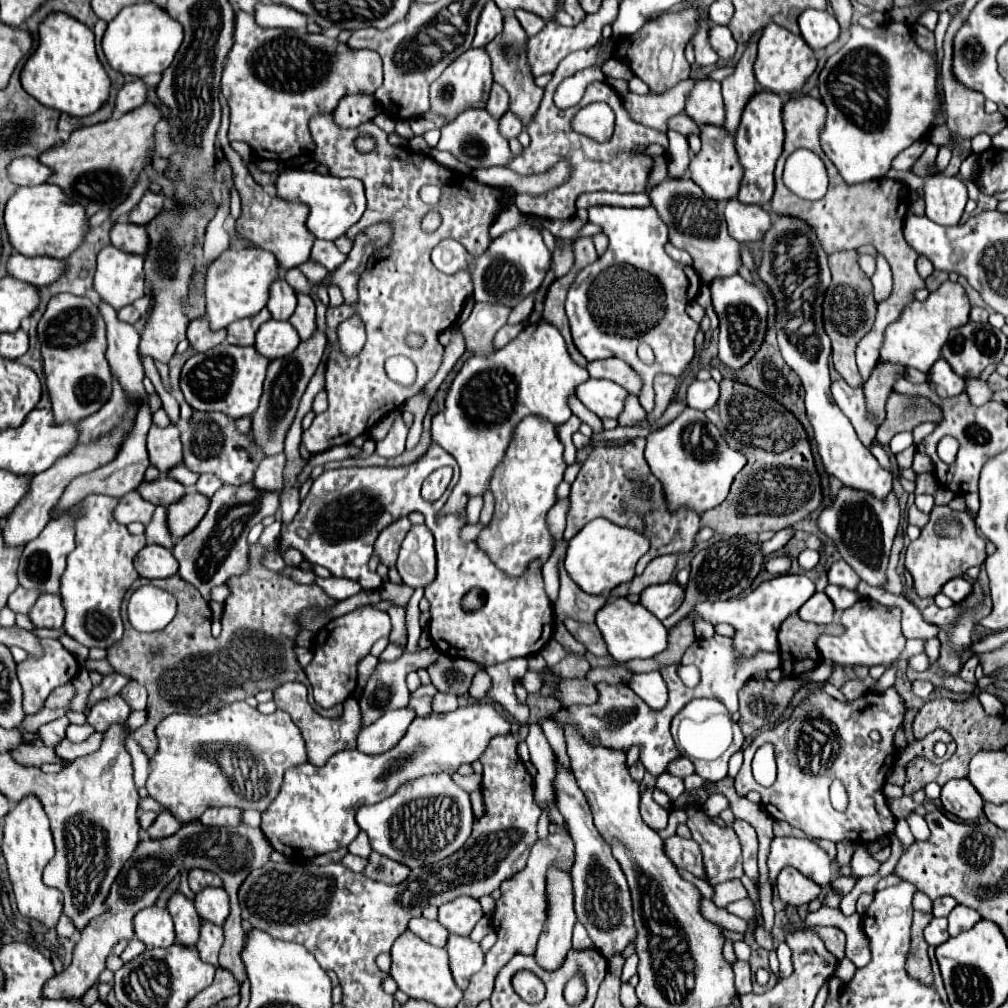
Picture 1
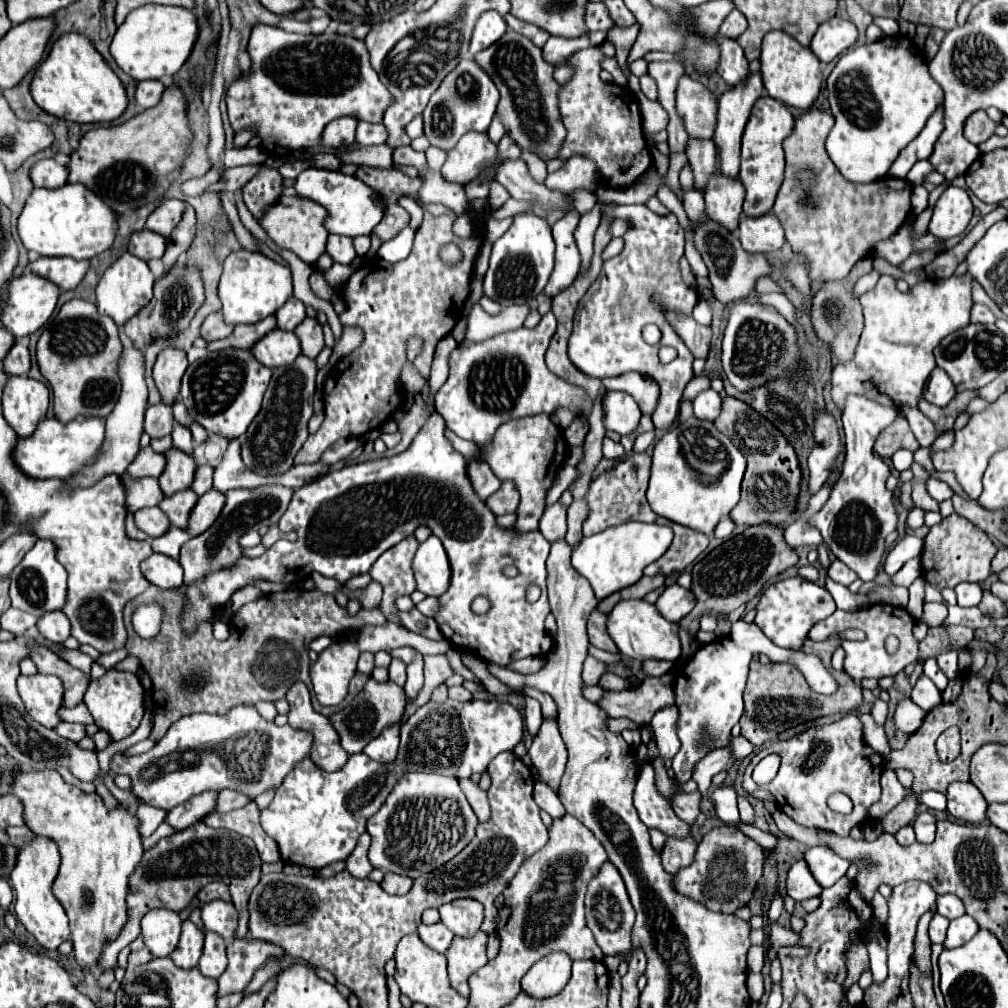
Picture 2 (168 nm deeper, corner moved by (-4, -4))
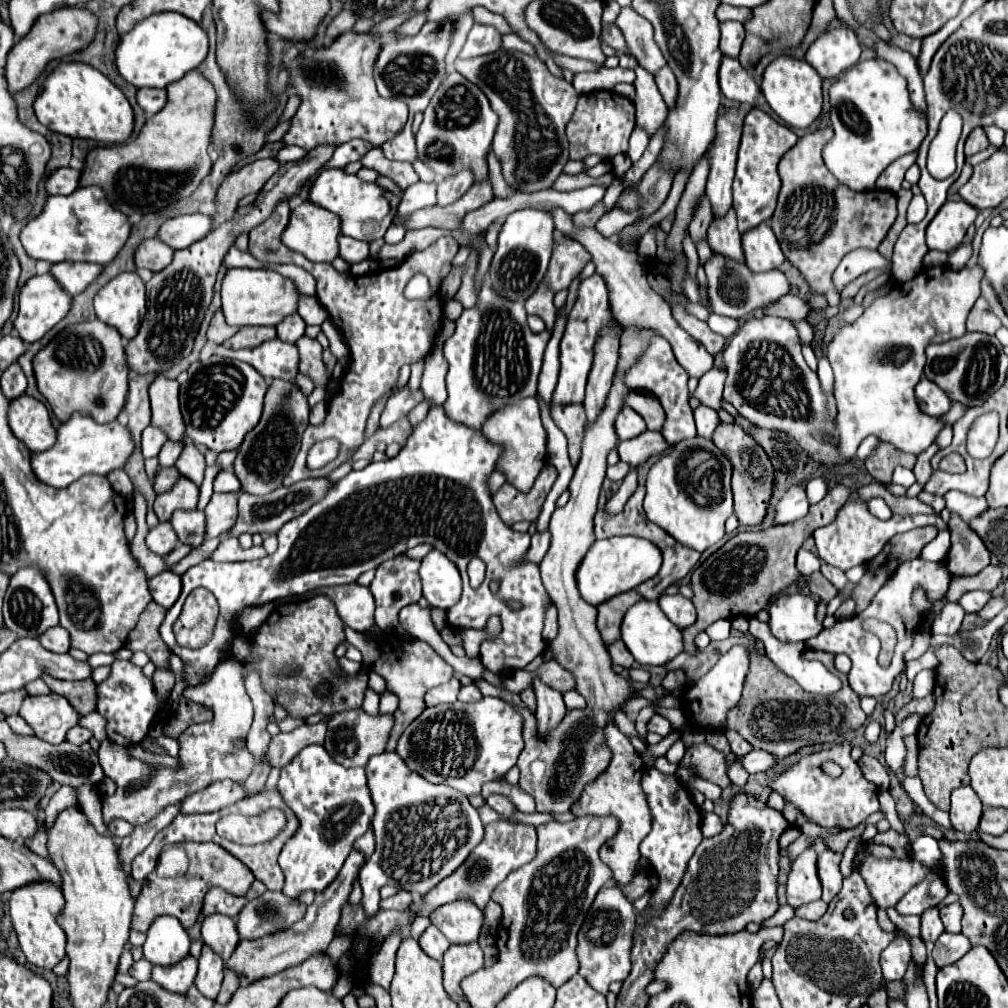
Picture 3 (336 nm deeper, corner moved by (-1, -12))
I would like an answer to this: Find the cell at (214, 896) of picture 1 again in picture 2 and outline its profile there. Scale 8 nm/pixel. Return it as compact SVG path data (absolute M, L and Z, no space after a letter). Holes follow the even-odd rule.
M213 900L201 908L201 920L205 924L205 930L221 934L227 942L233 940L235 928L237 928L237 910L231 902L225 900Z

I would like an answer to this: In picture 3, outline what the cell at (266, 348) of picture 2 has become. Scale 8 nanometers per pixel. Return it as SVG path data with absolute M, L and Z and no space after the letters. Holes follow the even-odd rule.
M278 338L268 340L250 350L226 350L218 348L216 354L238 358L254 366L264 378L280 378L280 380L294 380L298 374L298 348L294 344L282 342Z

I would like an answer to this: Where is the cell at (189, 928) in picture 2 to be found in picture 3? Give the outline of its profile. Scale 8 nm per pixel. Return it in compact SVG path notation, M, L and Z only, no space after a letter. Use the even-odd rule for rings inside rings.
M186 956L174 966L154 966L152 980L168 992L184 994L194 984L196 970L198 970L198 960L194 960L192 956Z

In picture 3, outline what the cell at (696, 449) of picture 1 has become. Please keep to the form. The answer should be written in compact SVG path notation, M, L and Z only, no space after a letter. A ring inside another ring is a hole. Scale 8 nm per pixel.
M692 438L682 440L674 444L648 472L646 478L646 498L644 498L644 512L650 522L660 526L664 532L668 532L676 542L680 542L686 548L692 548L696 552L704 552L710 546L714 546L718 540L724 538L724 522L734 512L732 508L732 490L730 490L730 476L732 476L732 464L730 460L714 446L712 440L706 438ZM704 454L710 454L710 458L704 458Z

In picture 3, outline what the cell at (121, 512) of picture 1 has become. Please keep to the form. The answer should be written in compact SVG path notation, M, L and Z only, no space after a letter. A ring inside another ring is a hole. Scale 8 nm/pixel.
M160 522L156 528L152 528L146 536L146 544L158 556L170 554L178 546L178 538L176 538L176 532L174 532L172 524L170 522Z

